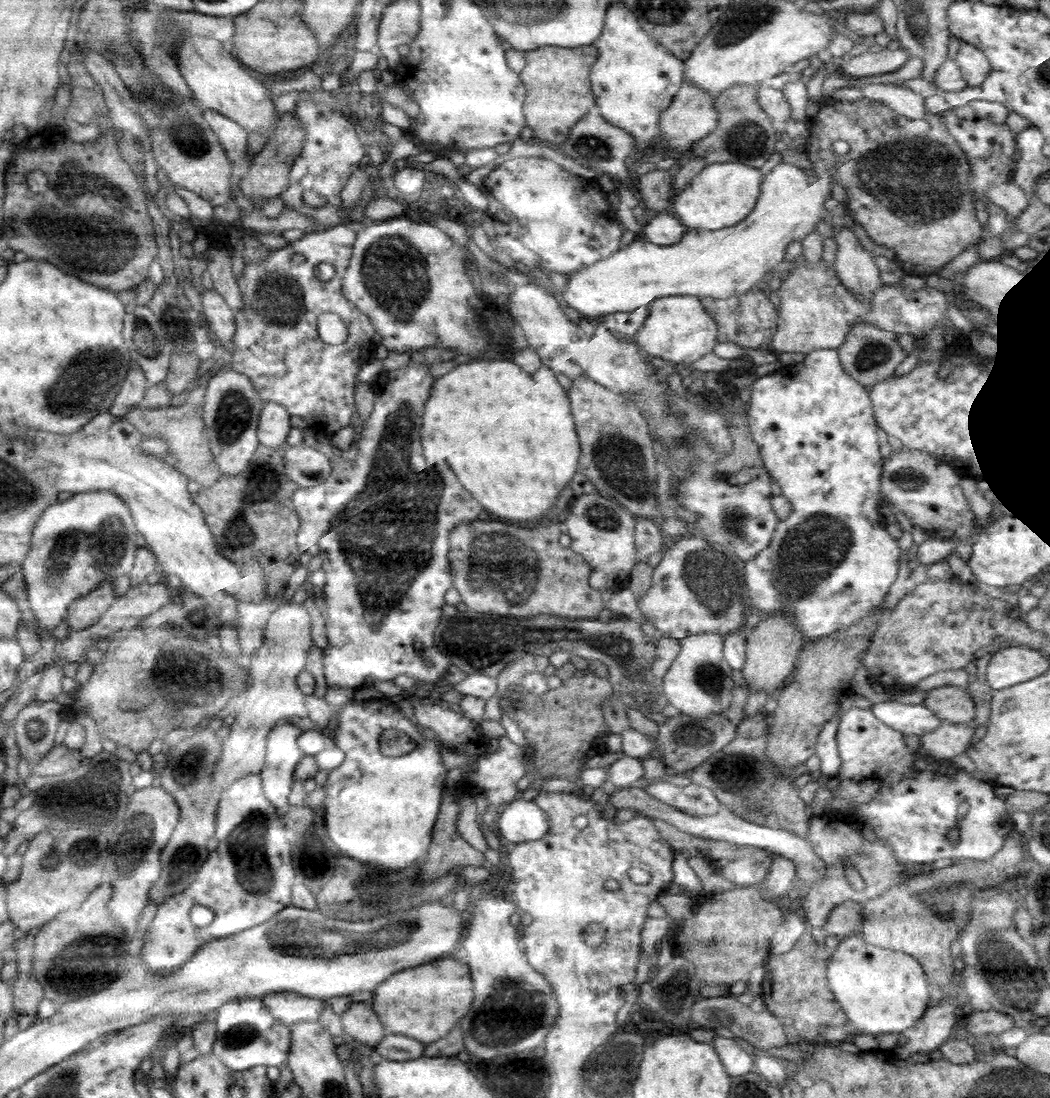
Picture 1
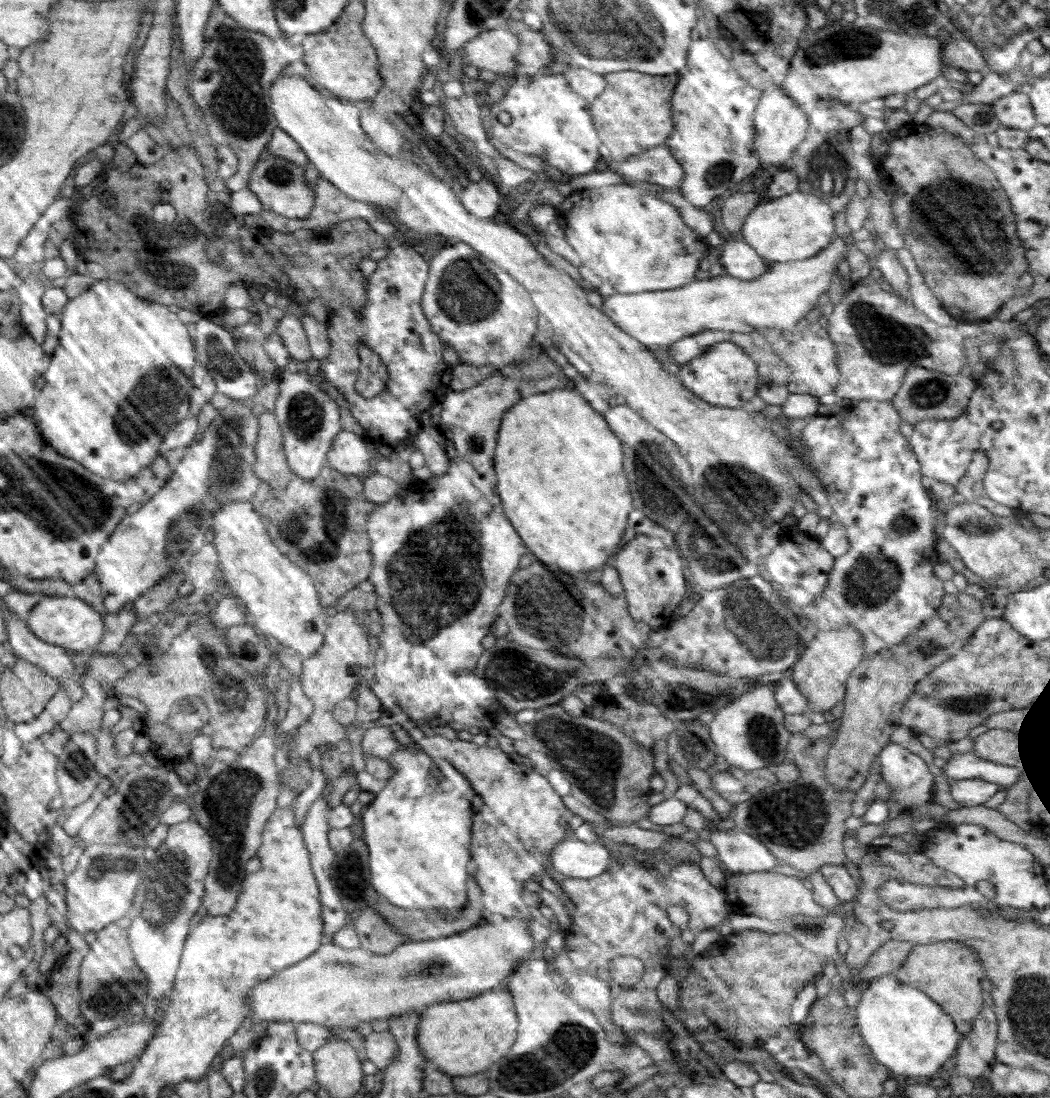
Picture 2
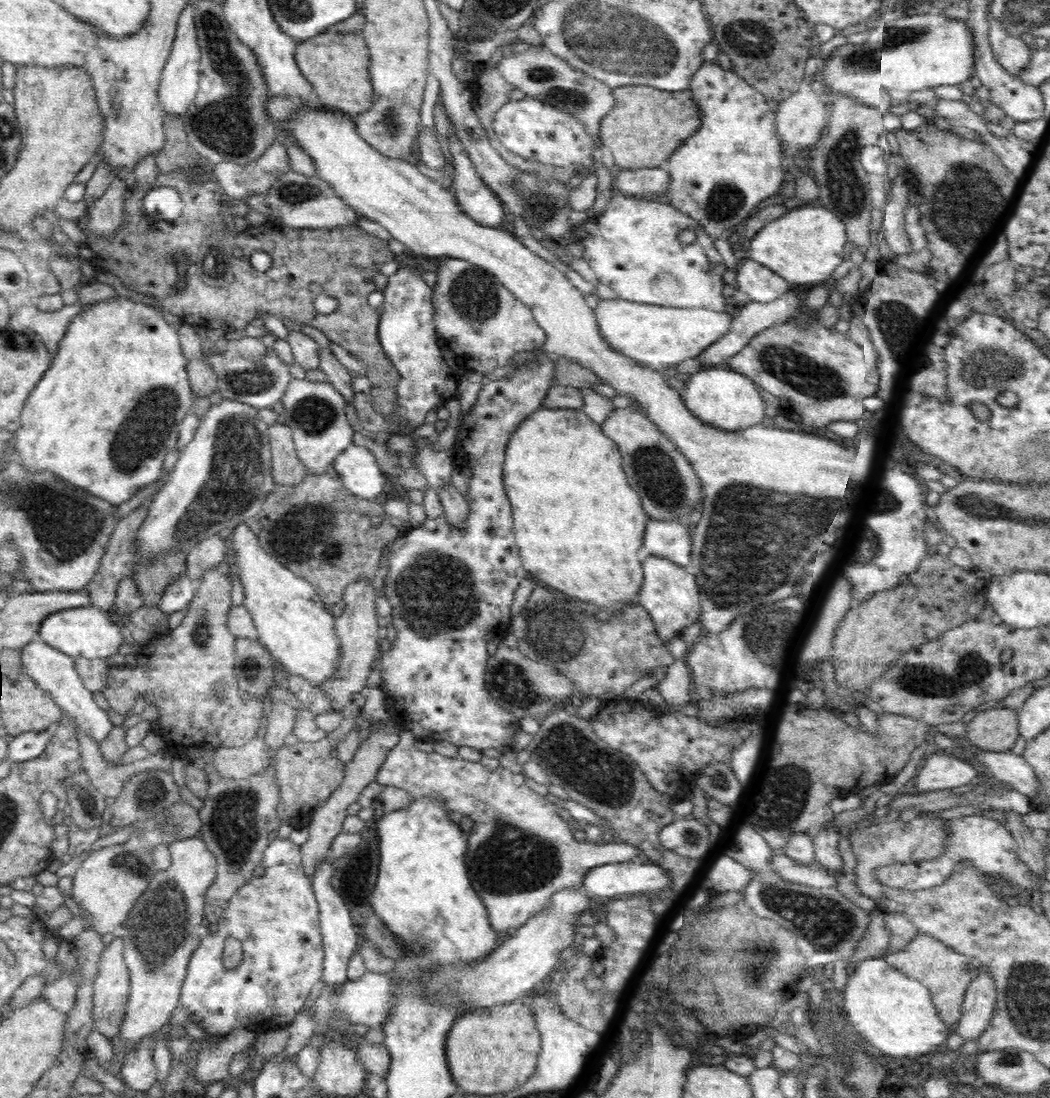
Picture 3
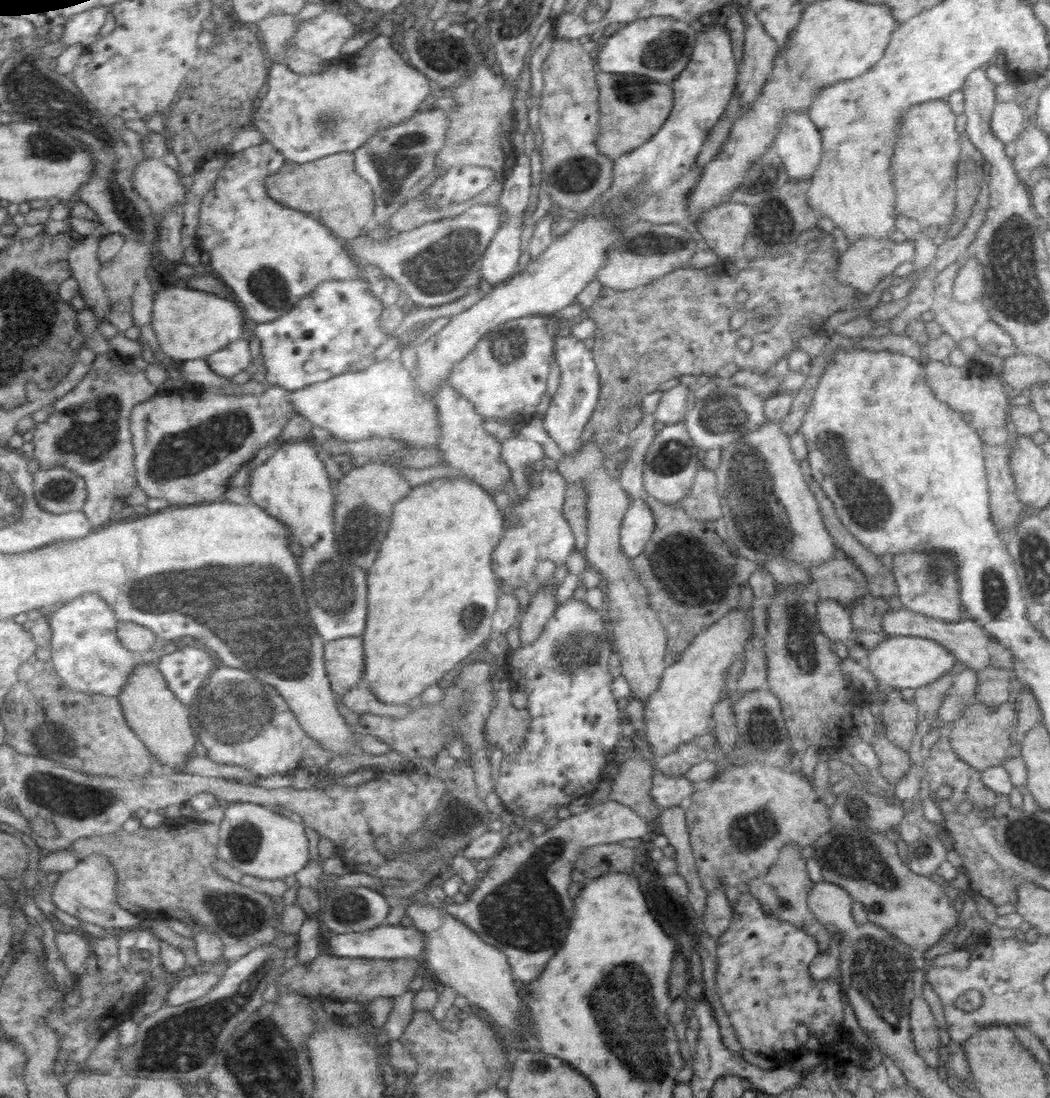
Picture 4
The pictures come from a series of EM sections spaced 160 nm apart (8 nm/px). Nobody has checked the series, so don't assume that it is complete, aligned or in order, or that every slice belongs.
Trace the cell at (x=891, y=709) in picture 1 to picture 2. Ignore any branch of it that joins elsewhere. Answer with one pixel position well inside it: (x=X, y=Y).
(x=964, y=766)

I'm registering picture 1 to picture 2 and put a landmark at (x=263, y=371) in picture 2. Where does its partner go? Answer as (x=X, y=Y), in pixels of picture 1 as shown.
(x=194, y=353)

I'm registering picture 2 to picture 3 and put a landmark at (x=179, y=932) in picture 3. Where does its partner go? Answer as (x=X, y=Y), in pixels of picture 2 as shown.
(x=175, y=919)

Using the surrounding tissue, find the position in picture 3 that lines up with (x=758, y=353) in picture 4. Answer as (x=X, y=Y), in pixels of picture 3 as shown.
(x=225, y=310)

